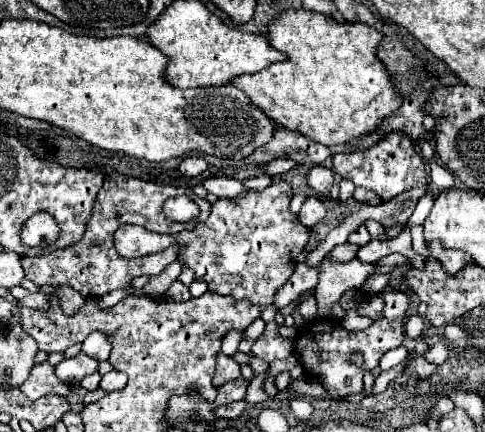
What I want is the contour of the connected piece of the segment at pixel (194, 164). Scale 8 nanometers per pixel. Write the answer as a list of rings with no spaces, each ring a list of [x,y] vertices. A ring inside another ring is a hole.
[[[186,158],[186,160],[182,160],[182,164],[180,164],[182,174],[186,174],[186,176],[190,176],[190,178],[200,176],[206,168],[208,168],[208,164],[206,164],[202,158]]]

